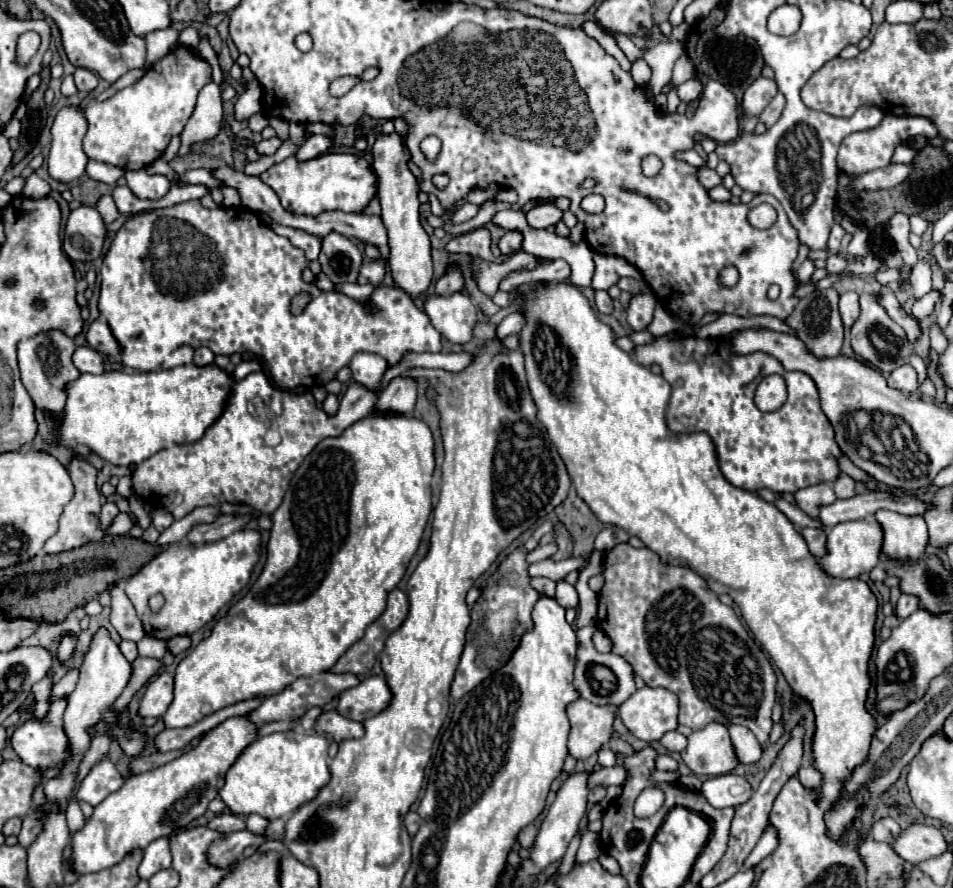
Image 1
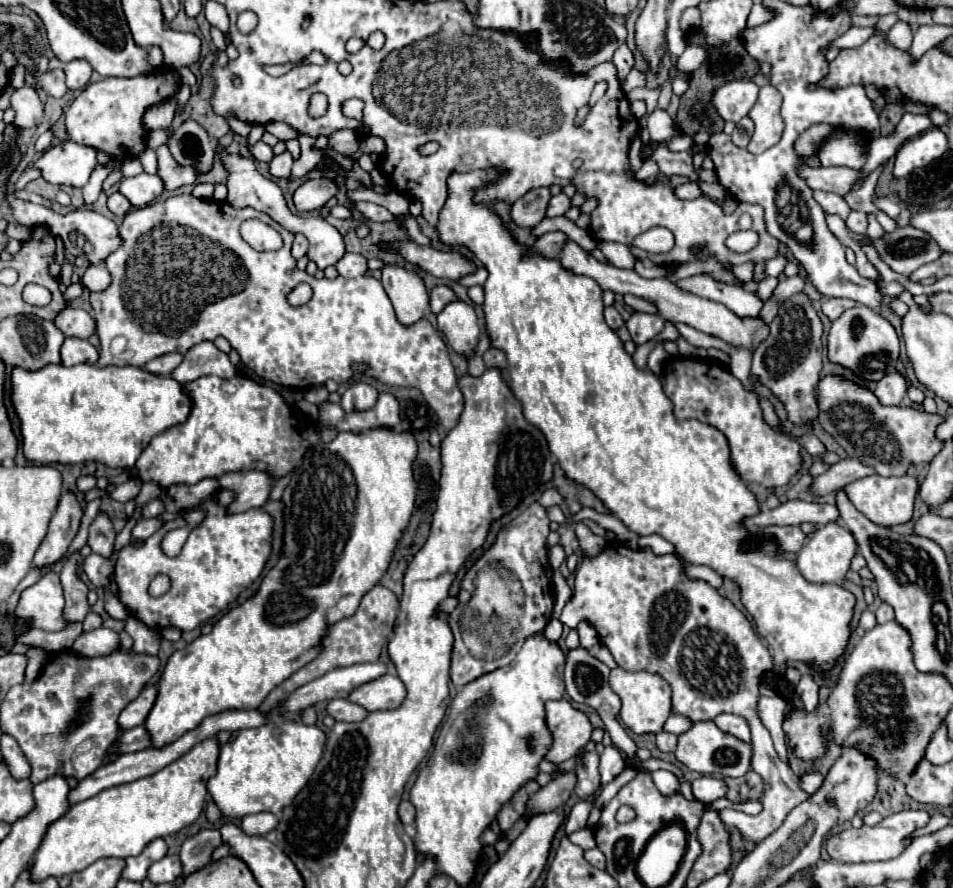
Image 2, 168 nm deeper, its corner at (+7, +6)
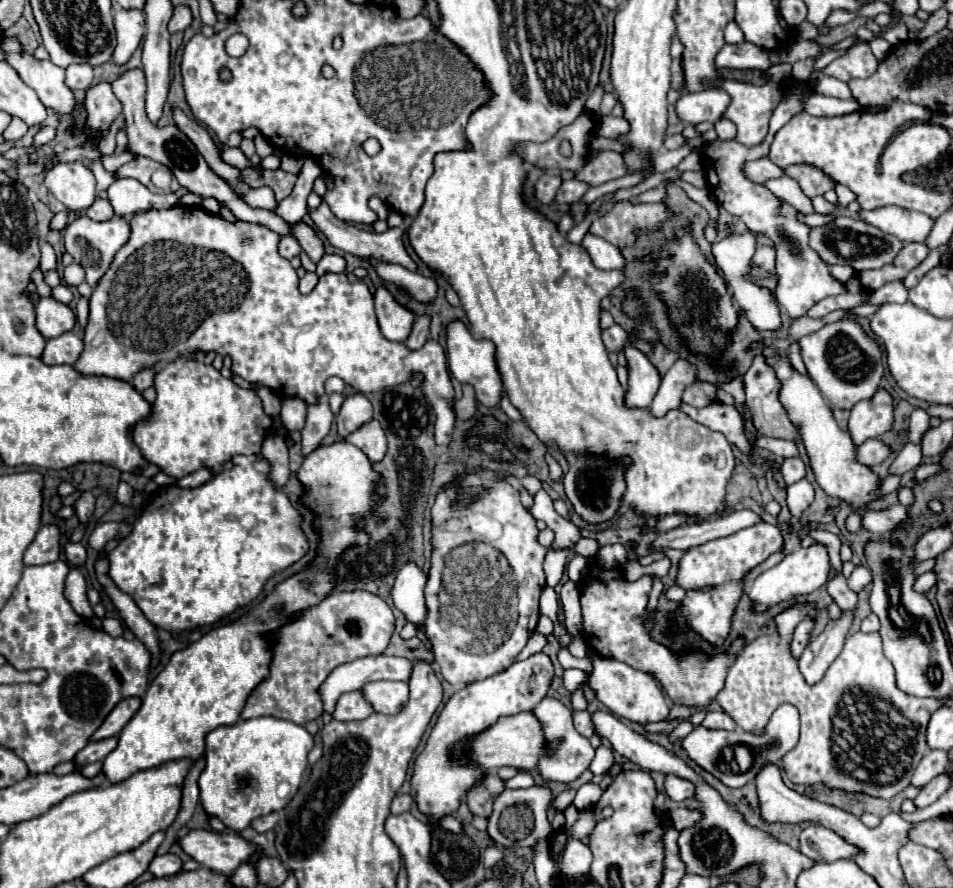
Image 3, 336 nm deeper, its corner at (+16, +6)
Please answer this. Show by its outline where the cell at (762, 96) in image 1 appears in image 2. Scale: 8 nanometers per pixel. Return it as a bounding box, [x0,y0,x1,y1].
[711,81,759,121]

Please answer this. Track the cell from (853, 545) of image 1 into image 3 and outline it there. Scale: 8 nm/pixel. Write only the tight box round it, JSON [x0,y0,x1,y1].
[750,543,830,611]

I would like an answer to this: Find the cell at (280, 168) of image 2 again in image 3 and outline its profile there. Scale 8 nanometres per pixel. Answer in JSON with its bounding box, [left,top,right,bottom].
[222,147,260,169]

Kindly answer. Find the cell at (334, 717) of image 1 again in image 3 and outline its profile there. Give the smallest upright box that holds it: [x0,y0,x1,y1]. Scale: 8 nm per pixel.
[332,691,374,721]

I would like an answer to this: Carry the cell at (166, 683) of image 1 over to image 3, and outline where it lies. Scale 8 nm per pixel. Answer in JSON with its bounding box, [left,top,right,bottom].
[92,697,140,741]

